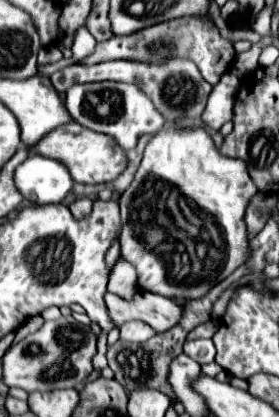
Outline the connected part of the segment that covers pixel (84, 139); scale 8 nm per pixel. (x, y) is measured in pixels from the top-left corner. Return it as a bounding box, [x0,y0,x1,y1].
[26,123,126,185]

